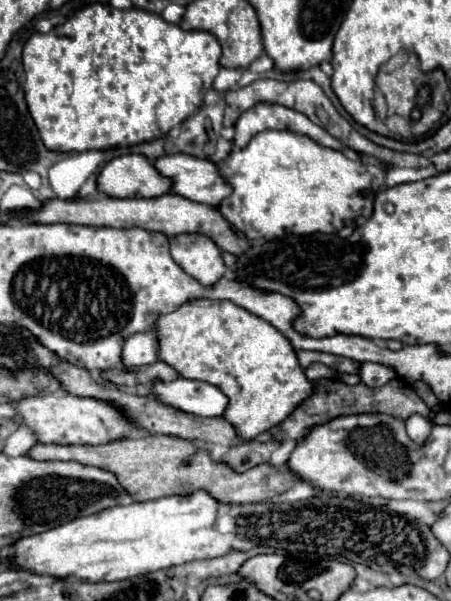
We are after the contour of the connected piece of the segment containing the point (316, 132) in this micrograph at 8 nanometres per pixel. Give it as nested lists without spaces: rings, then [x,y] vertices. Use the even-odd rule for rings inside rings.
[[[258,103],[240,115],[234,129],[236,129],[236,135],[234,135],[236,149],[244,149],[254,135],[258,135],[260,131],[266,131],[266,129],[296,131],[300,135],[314,139],[316,143],[320,143],[324,147],[332,147],[332,149],[340,149],[340,151],[344,149],[344,145],[340,141],[336,141],[326,129],[314,125],[306,115],[298,113],[296,109],[284,107],[284,105]]]

